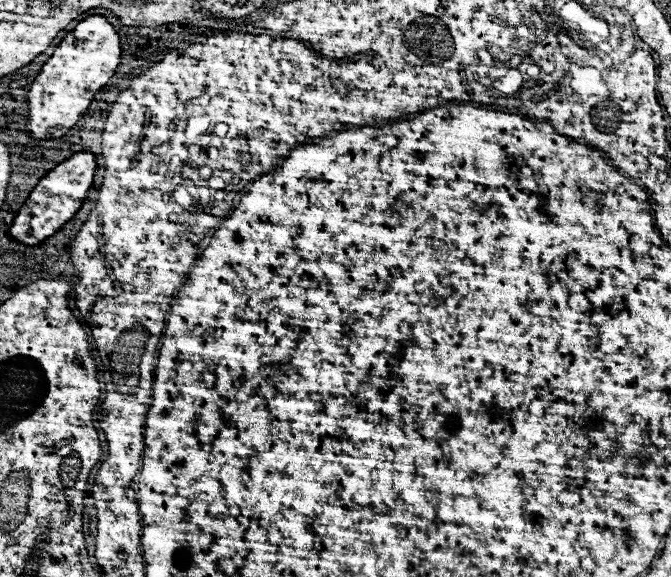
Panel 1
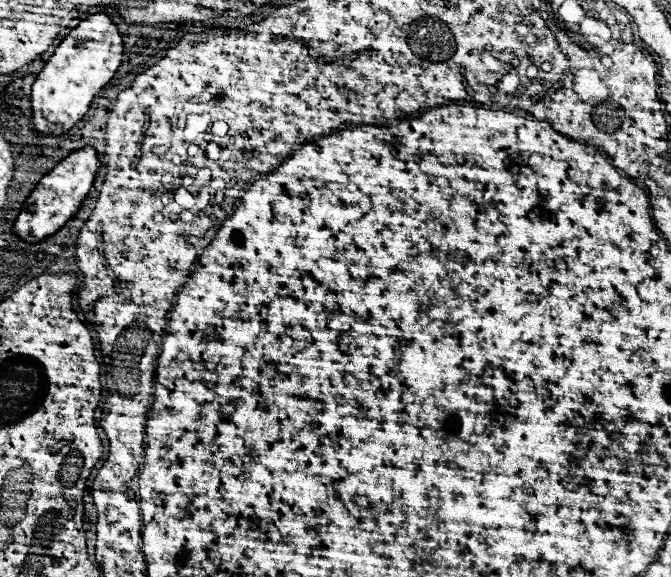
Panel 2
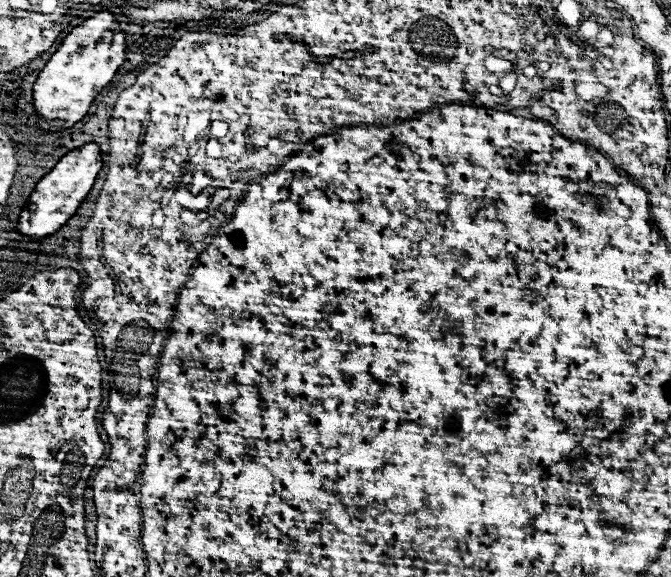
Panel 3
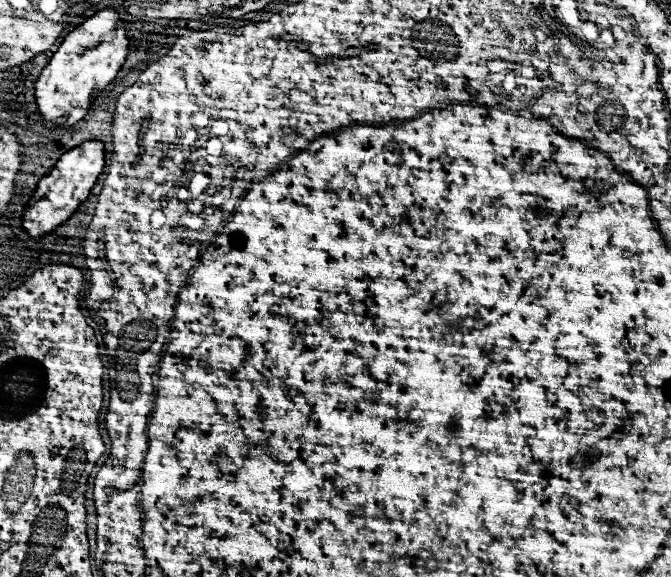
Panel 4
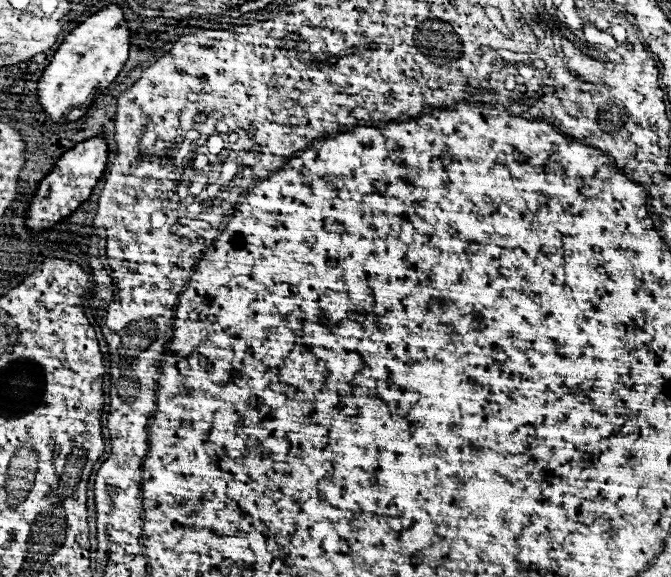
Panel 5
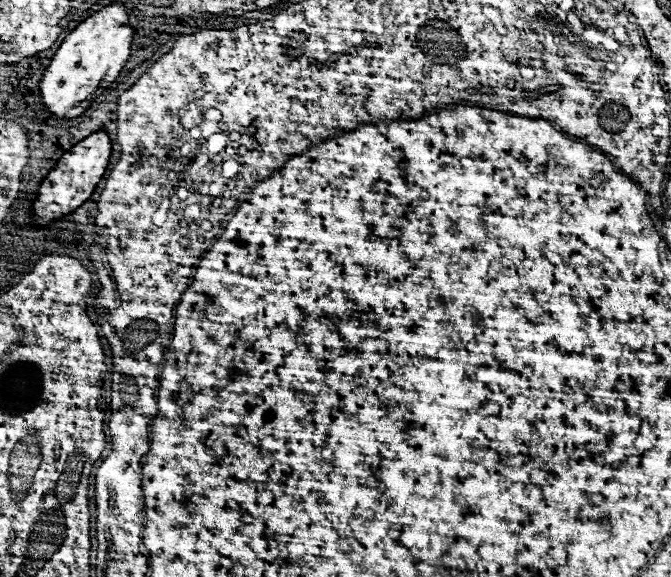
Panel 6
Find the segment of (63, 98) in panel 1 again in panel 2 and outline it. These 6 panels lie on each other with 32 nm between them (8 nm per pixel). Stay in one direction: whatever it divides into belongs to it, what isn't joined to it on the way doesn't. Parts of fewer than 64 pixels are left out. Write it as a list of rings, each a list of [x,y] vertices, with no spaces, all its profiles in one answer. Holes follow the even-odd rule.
[[[92,14],[82,20],[60,42],[32,84],[30,128],[38,136],[60,136],[70,130],[88,112],[94,96],[112,80],[114,72],[122,64],[122,52],[122,36],[118,34],[118,26],[110,22],[110,16]]]

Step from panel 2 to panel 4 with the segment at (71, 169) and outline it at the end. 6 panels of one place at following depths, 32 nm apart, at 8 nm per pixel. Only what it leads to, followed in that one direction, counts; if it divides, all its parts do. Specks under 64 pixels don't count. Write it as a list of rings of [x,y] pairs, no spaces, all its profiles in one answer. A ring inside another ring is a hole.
[[[90,140],[90,142],[84,142],[76,148],[72,148],[70,152],[62,154],[62,158],[56,162],[56,166],[52,168],[50,174],[46,174],[26,210],[24,210],[24,216],[22,216],[22,230],[28,232],[32,238],[38,238],[38,236],[44,236],[44,234],[50,234],[54,232],[60,224],[64,224],[76,210],[78,206],[88,198],[92,186],[96,184],[100,172],[104,168],[104,150],[102,150],[102,142],[96,142],[96,140]]]

